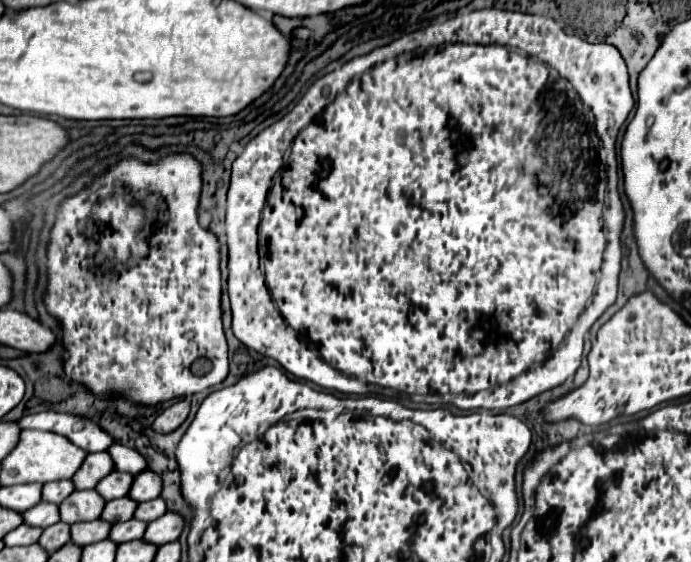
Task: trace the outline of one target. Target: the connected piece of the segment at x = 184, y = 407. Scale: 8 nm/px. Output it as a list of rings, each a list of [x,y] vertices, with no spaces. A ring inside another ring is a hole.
[[[187,400],[175,402],[175,404],[171,404],[167,410],[163,410],[163,412],[157,416],[153,428],[155,428],[157,432],[163,432],[163,434],[173,432],[175,428],[179,428],[179,426],[187,420],[189,412],[191,412],[191,402],[187,402]]]

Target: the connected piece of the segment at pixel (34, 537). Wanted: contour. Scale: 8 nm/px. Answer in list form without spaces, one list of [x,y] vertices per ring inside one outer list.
[[[21,524],[19,528],[11,530],[3,540],[7,546],[29,546],[29,544],[35,544],[41,534],[43,534],[43,528]]]

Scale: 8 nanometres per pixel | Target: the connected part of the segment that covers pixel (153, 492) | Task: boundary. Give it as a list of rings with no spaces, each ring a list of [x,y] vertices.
[[[145,470],[135,476],[129,496],[137,502],[147,502],[147,500],[157,498],[161,494],[161,490],[163,490],[163,480],[159,478],[159,474]]]

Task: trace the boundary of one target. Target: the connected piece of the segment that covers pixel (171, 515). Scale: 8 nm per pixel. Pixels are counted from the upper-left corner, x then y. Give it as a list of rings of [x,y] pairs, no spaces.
[[[167,512],[161,518],[149,522],[145,538],[147,538],[147,542],[153,542],[157,546],[167,544],[167,542],[175,542],[181,536],[183,526],[185,526],[183,516],[179,516],[175,512]]]

